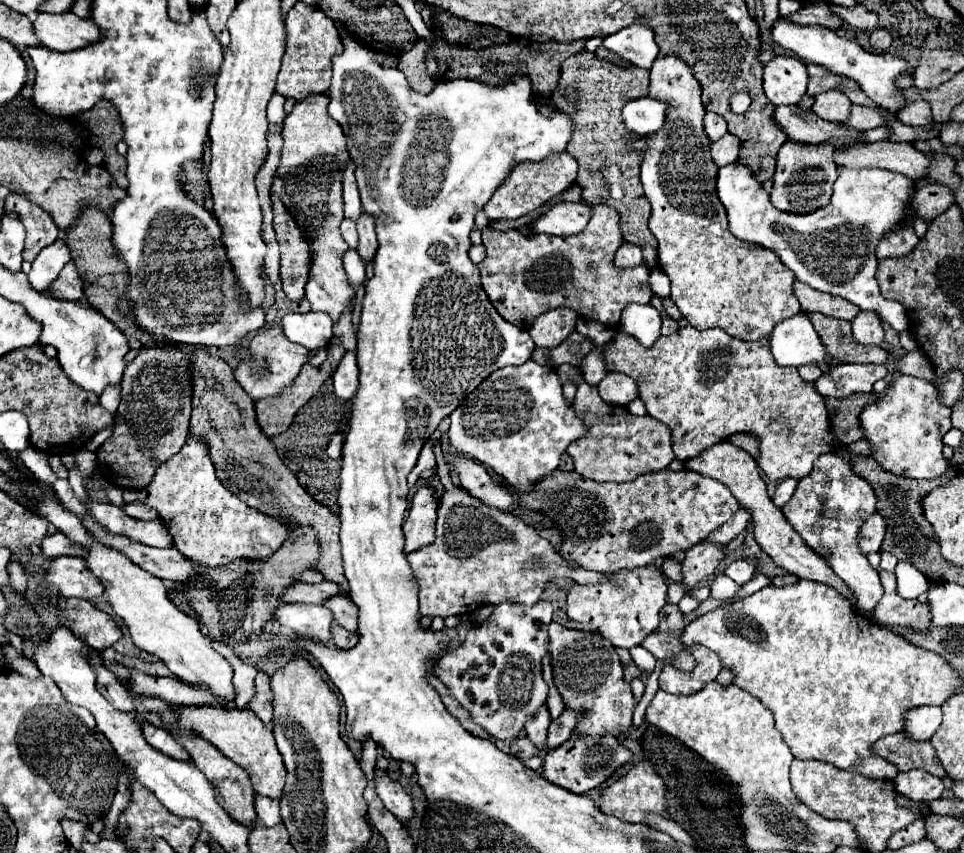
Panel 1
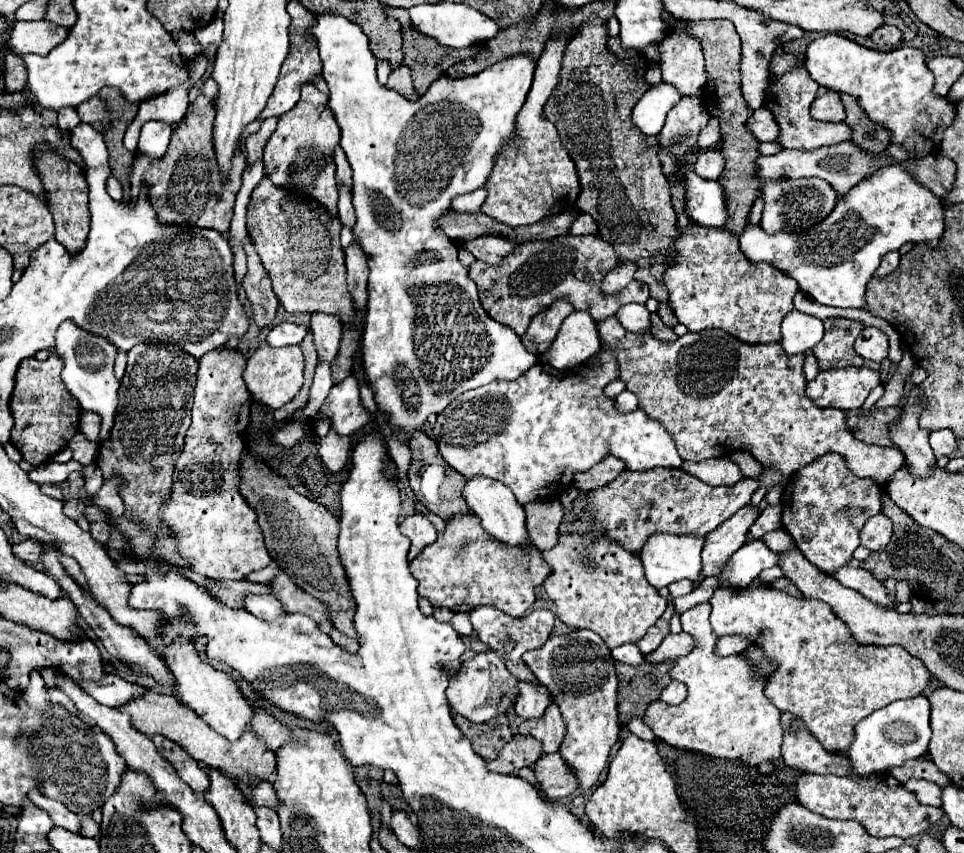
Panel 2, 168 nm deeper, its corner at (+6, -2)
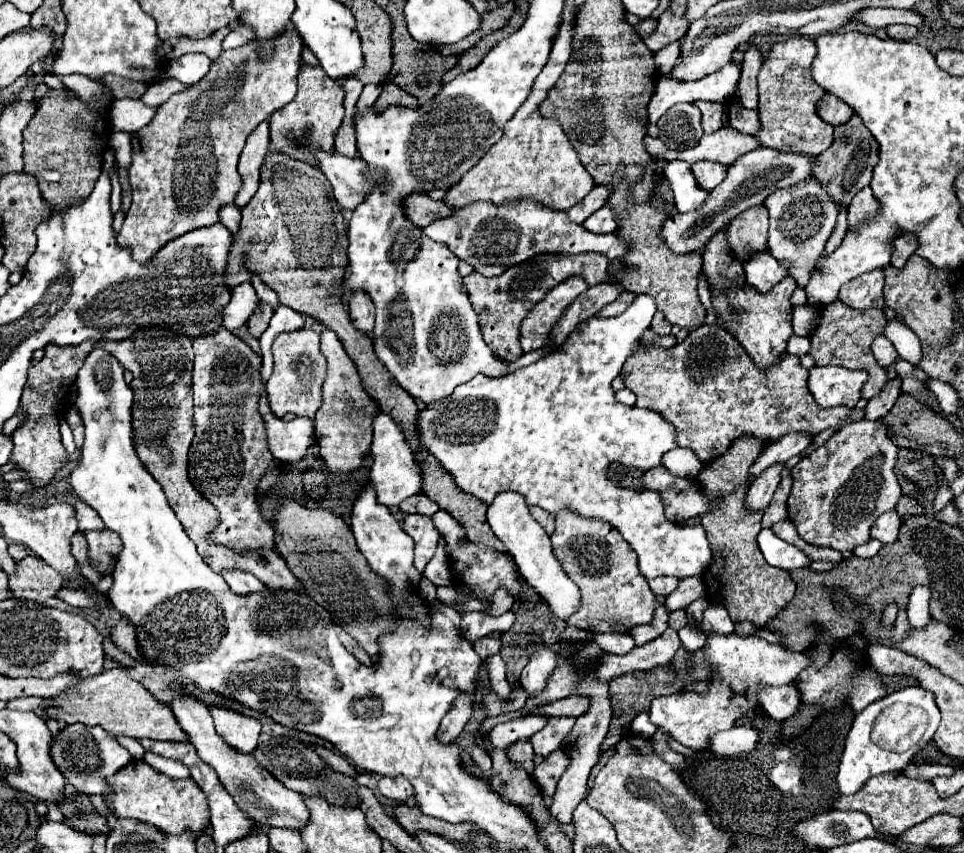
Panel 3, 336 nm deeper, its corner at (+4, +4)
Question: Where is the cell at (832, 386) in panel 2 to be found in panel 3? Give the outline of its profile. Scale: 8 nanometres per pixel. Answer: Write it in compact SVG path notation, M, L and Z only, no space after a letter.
M814 366L810 370L808 390L822 408L832 408L832 406L854 408L856 402L860 400L860 390L866 380L868 380L868 374L864 370L848 370L848 368L838 368L838 366L824 366L824 368Z

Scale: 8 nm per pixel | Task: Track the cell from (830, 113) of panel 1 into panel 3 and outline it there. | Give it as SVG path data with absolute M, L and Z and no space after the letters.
M824 94L818 102L818 116L832 124L832 126L838 126L838 124L844 124L850 120L850 116L854 114L854 110L840 98L836 98L834 94Z

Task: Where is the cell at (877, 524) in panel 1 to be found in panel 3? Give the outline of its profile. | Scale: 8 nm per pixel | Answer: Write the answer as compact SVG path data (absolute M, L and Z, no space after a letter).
M890 510L890 512L884 512L882 516L876 518L874 526L872 526L872 538L882 542L882 544L890 544L896 540L898 536L898 528L900 528L900 516L896 510Z

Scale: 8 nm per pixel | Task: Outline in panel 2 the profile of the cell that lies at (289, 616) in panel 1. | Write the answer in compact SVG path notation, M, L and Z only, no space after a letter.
M246 594L244 596L244 608L252 612L260 620L274 620L276 616L284 614L282 606L274 596L256 596L256 594Z

